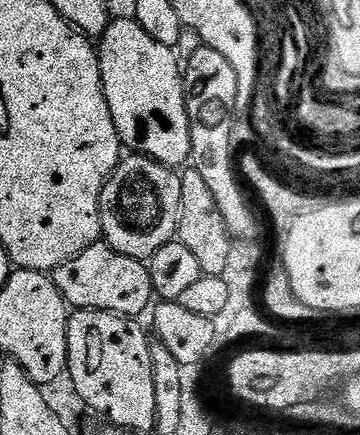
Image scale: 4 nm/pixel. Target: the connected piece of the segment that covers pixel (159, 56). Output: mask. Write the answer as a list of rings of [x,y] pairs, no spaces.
[[[112,18],[97,50],[105,101],[109,101],[120,144],[166,167],[182,168],[191,158],[191,122],[185,109],[184,72],[178,67],[176,52],[155,41],[135,18]]]

